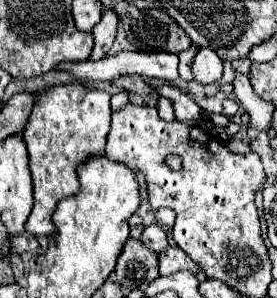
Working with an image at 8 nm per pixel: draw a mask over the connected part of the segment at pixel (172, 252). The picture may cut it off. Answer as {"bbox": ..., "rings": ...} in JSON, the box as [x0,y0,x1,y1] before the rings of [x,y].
{"bbox":[159,247,207,281],"rings":[[[167,247],[159,255],[159,273],[161,275],[169,275],[169,273],[175,273],[175,271],[181,271],[181,269],[187,269],[187,271],[195,273],[199,281],[207,279],[185,251],[181,251],[179,247]]]}

